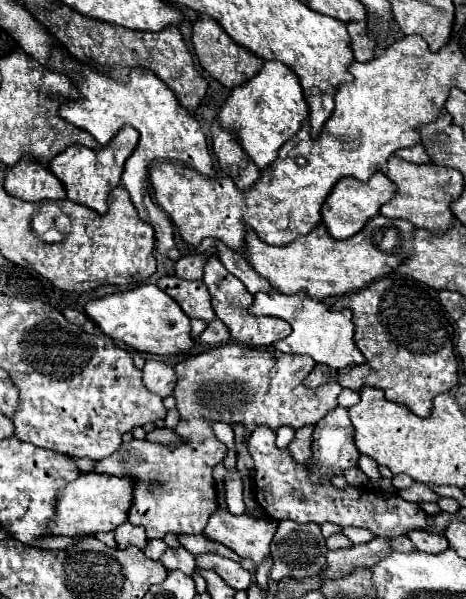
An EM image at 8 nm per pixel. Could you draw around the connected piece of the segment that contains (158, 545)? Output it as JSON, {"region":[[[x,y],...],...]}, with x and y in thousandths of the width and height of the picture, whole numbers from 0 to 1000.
{"region":[[[320,902],[315,912],[307,915],[307,925],[311,925],[315,932],[341,935],[341,928],[354,922],[354,915],[358,915],[358,908],[354,908],[350,902]]]}

